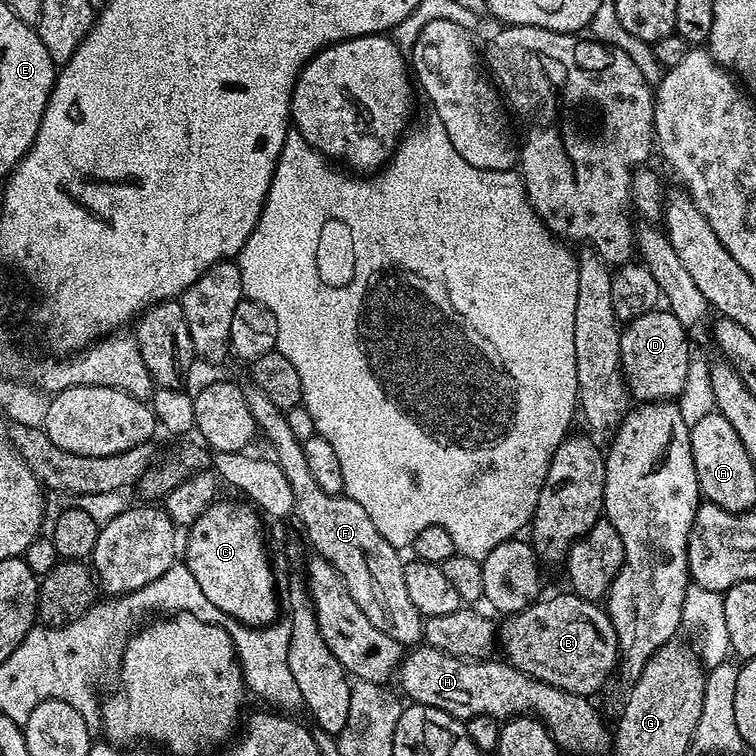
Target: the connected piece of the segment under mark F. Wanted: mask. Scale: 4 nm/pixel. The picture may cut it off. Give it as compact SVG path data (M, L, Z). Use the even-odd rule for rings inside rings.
M251 384L244 388L244 397L257 429L272 444L273 457L292 487L295 513L304 526L306 536L314 548L312 550L338 570L340 577L346 582L351 598L378 630L389 634L401 647L412 648L419 645L424 635L423 616L410 600L406 589L405 563L400 558L399 549L392 547L378 533L378 528L374 526L364 506L343 494L326 494L318 486L307 467L303 443L291 433L283 409L275 406L266 394L262 394Z

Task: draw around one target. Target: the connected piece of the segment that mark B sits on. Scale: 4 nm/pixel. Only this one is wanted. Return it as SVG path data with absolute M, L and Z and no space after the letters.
M565 590L565 592L558 593L557 596L550 597L549 600L547 600L547 598L539 599L535 604L531 604L528 608L523 608L520 612L511 613L505 620L508 621L506 621L504 625L501 623L498 628L498 644L499 647L500 644L504 647L503 659L511 664L513 668L520 668L528 676L533 676L535 680L546 682L558 690L566 690L575 696L587 696L589 698L595 697L595 692L598 691L611 676L613 679L614 673L617 671L620 663L620 644L616 641L616 631L612 625L611 618L608 616L607 611L605 611L597 601L587 600L581 596L577 596L576 593L571 590Z

